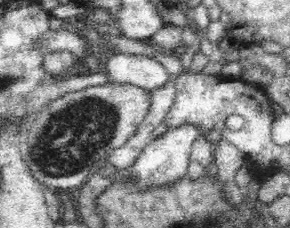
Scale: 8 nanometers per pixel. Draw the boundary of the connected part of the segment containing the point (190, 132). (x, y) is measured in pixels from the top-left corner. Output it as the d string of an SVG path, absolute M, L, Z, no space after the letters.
M193 125L169 128L165 134L155 138L141 150L141 154L138 154L137 160L131 164L131 168L127 168L129 169L127 176L133 176L137 180L137 184L145 189L175 182L186 175L191 148L195 140L202 135L207 136L208 134Z

